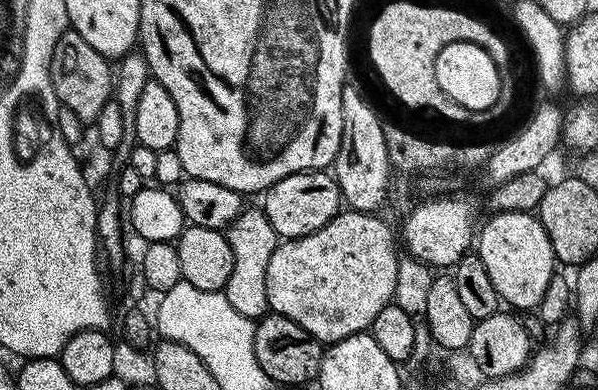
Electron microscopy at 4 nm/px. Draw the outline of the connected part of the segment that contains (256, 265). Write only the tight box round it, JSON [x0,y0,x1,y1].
[223,206,279,321]

